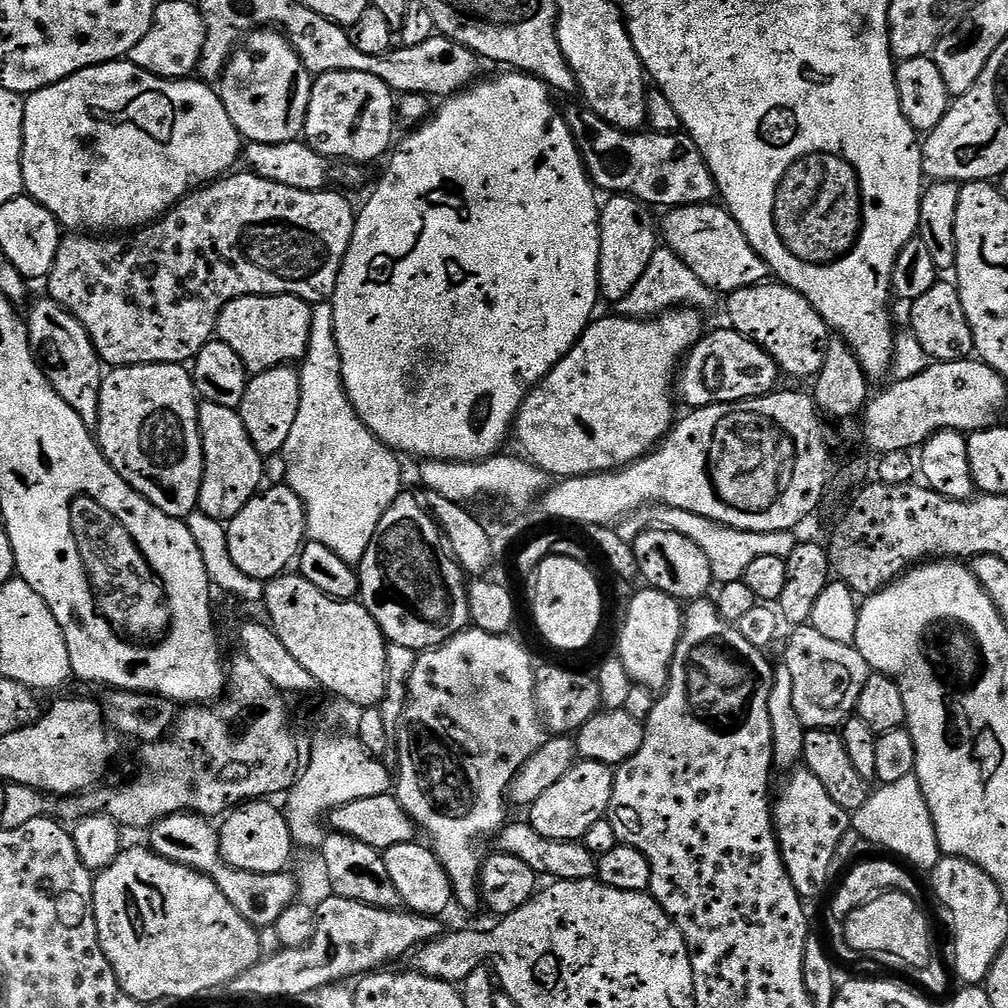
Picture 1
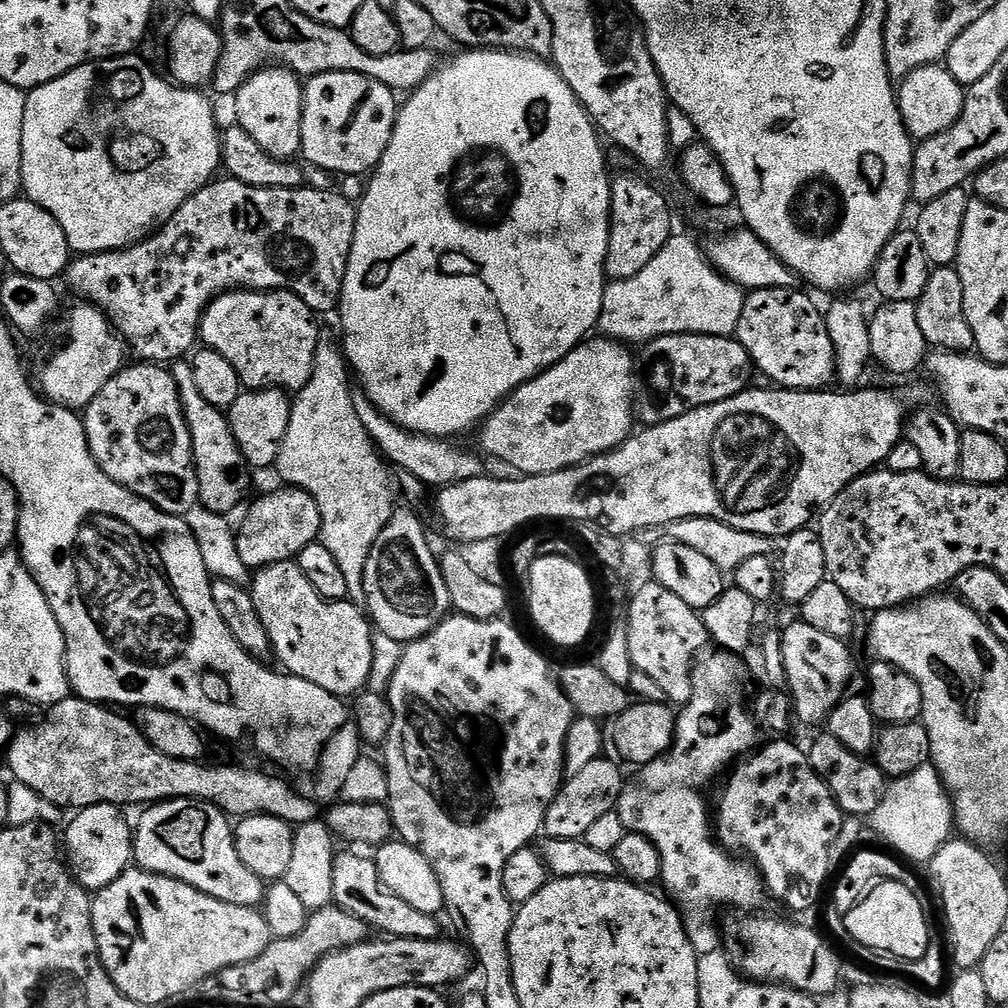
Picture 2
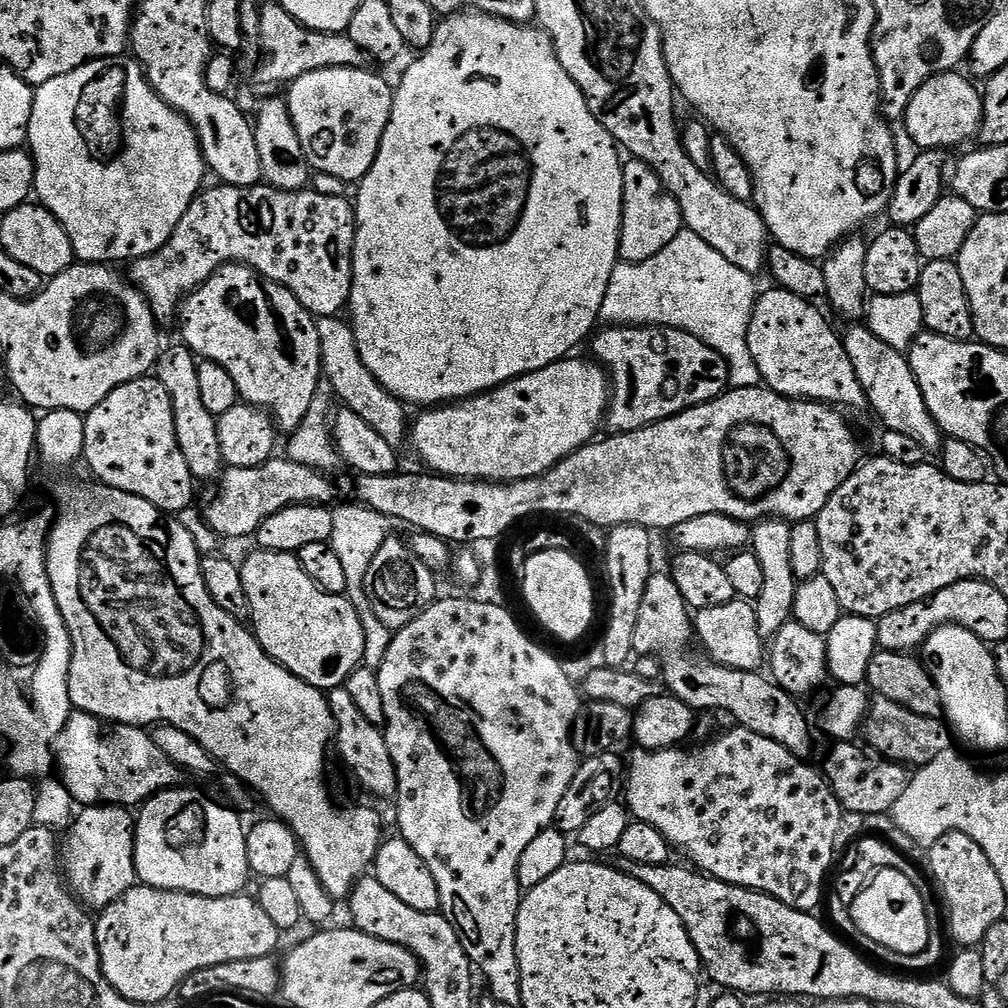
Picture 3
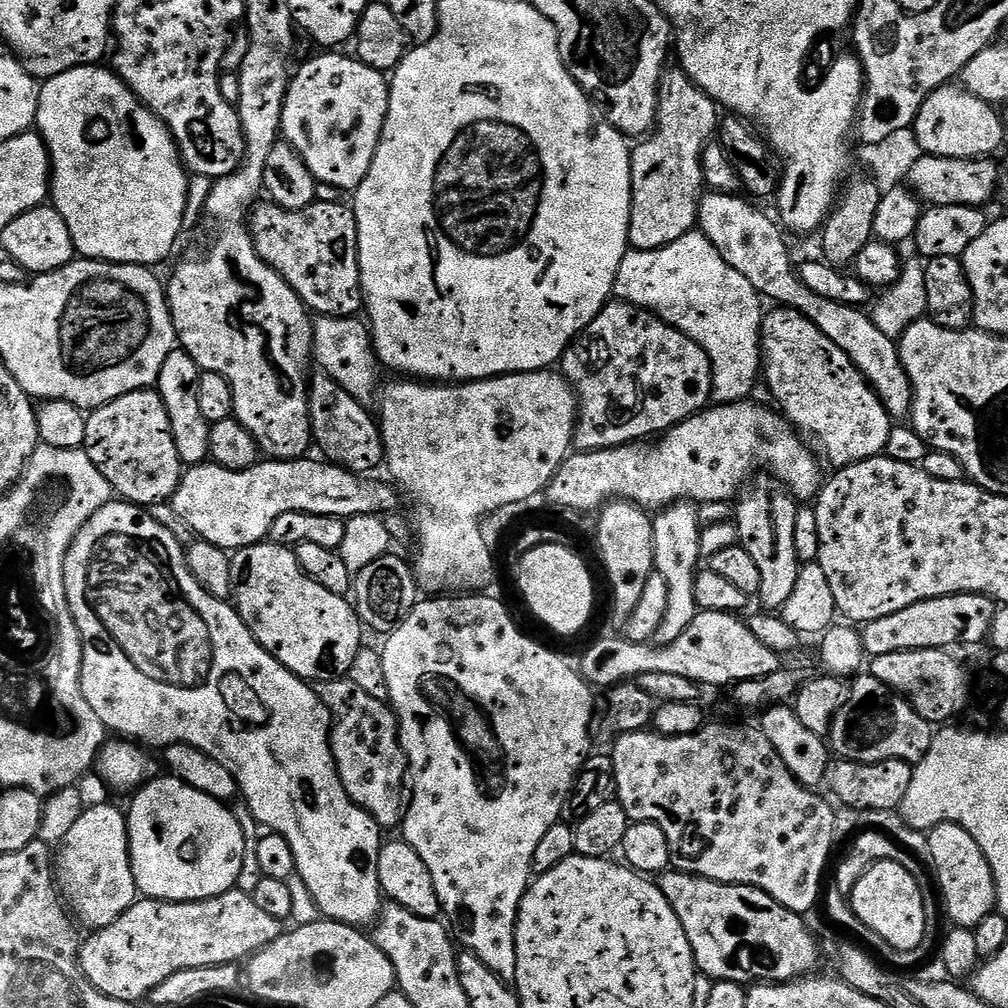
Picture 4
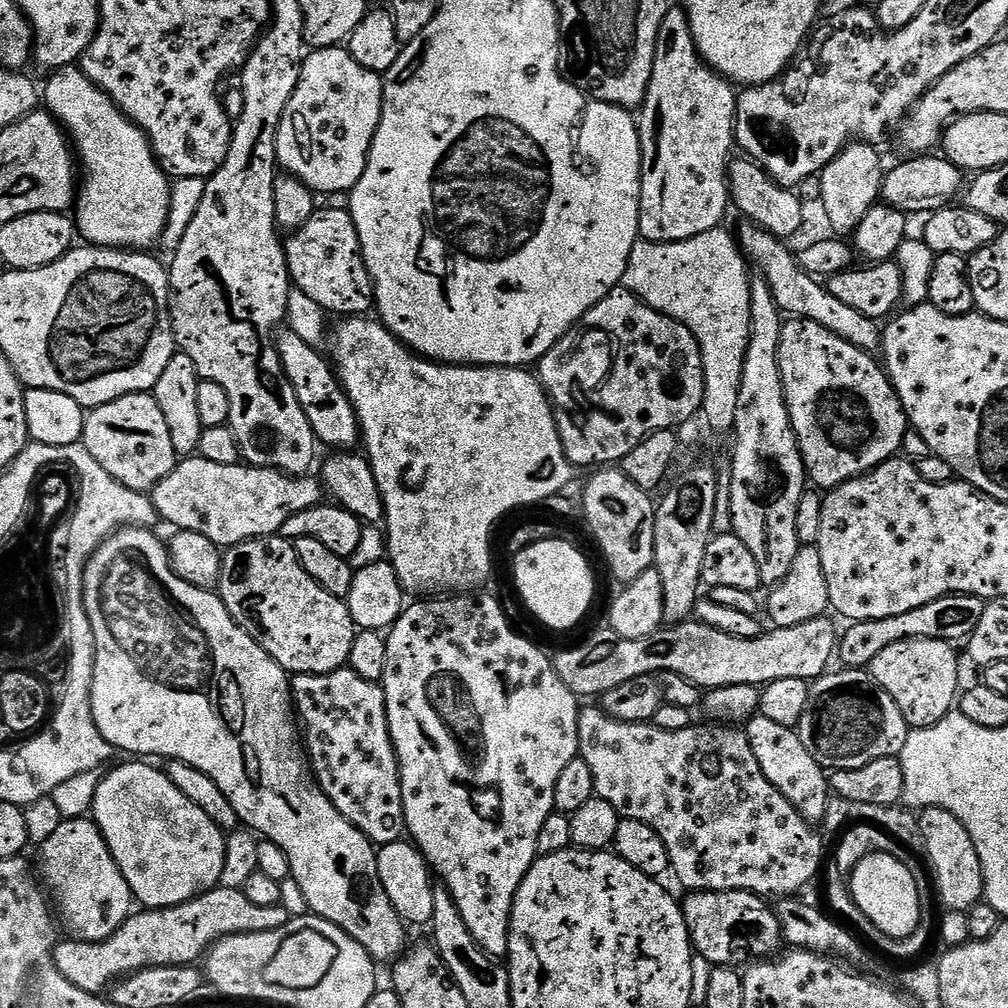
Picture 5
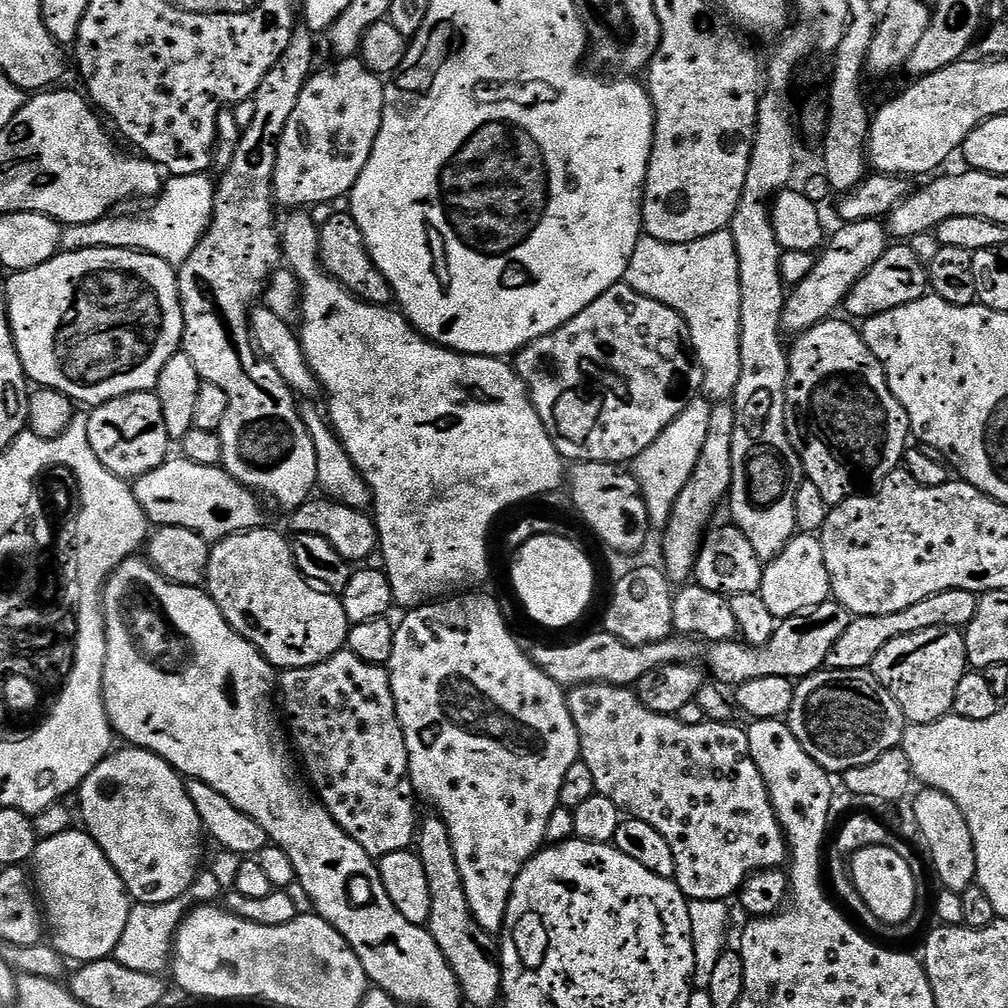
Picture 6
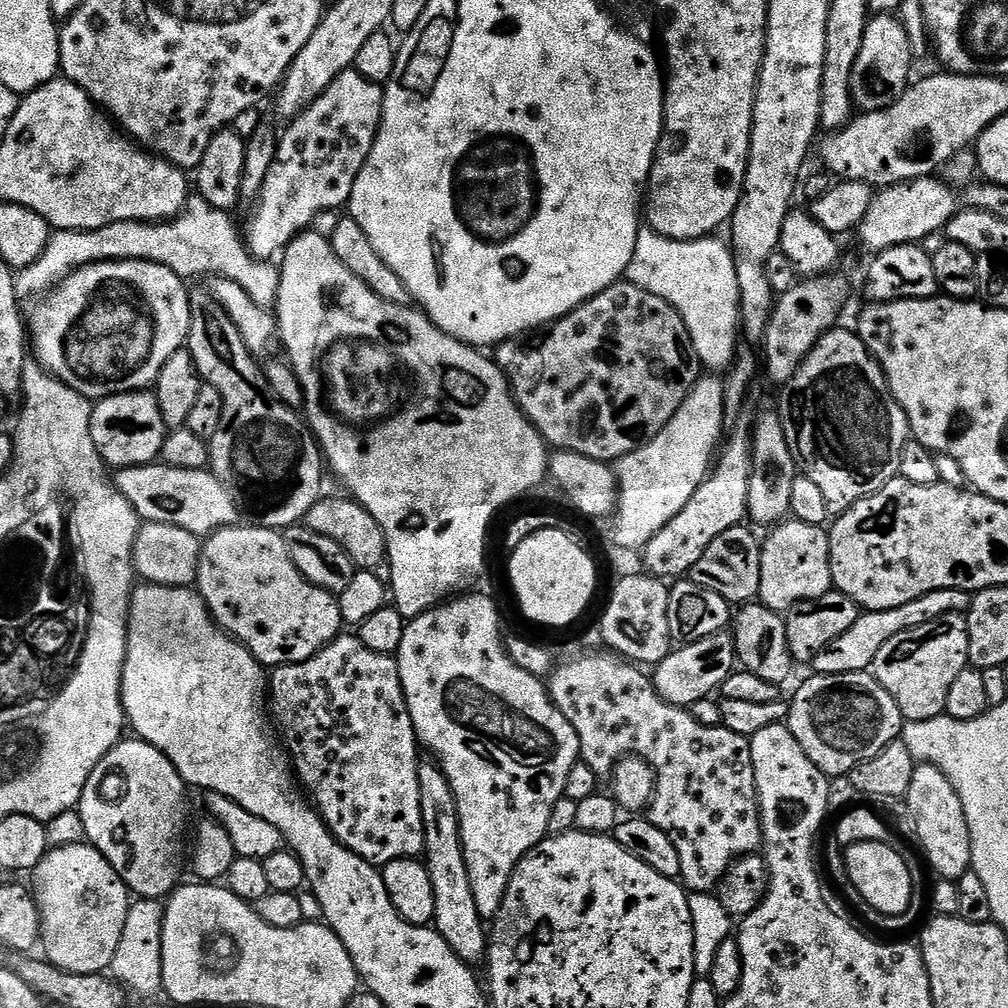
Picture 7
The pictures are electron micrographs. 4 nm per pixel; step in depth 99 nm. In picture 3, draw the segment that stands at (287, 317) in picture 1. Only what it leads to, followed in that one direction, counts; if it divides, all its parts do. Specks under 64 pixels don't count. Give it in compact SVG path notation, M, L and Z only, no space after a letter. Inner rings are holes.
M222 264L201 288L188 293L178 313L178 325L184 335L181 337L188 349L195 352L200 360L222 366L222 370L234 378L240 400L268 413L277 429L284 434L292 433L300 425L321 389L320 384L322 386L316 322L317 317L306 311L290 290L259 276L245 264Z

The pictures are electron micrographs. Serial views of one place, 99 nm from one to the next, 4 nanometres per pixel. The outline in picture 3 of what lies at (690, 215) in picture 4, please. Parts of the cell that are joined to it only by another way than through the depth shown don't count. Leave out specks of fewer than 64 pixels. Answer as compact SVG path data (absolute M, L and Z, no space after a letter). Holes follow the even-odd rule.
M629 159L624 164L622 174L622 226L620 227L619 259L625 264L646 262L646 258L654 258L654 254L658 254L658 250L666 250L666 246L670 246L670 242L674 242L674 238L683 228L682 210L678 206L678 202L674 202L671 194L664 189L658 174L654 174L654 170L650 170L650 166L646 166L646 162Z

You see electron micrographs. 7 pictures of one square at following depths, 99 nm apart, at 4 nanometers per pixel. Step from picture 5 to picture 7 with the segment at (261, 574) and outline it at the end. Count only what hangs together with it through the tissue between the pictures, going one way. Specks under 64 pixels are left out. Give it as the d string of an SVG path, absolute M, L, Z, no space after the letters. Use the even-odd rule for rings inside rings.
M219 528L203 541L196 584L212 619L240 641L259 664L275 670L286 664L306 662L314 654L341 635L344 619L340 613L339 599L333 593L311 584L294 566L286 550L283 535L275 528Z

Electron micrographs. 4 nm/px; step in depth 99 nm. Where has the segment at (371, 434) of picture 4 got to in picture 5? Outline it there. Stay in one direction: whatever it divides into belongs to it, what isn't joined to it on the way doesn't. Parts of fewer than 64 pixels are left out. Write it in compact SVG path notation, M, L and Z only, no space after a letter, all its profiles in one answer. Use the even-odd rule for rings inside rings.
M287 326L275 333L274 343L286 378L290 378L294 394L298 394L298 406L302 406L302 414L306 414L306 422L310 422L317 441L321 445L329 444L328 448L332 450L355 449L362 440L360 423L329 357L325 353L324 357L320 348L302 342L302 338L298 338L298 334L294 334L294 330Z

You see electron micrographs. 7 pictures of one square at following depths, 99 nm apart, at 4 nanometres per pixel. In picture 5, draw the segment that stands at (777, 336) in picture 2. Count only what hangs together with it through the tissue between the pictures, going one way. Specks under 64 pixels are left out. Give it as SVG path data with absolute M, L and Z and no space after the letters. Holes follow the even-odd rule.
M788 318L783 325L778 366L782 374L784 401L804 459L807 479L816 483L813 485L817 489L831 490L893 459L903 449L904 436L910 425L881 361L873 353L863 352L858 346L846 342L846 338L838 338L838 334L826 330L826 326L818 326L818 322Z

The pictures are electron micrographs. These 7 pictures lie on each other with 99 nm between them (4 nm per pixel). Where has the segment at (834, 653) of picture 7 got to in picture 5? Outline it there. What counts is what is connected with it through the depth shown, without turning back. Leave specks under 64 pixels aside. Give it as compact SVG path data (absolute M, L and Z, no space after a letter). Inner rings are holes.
M943 596L926 606L918 606L918 610L906 610L906 614L894 614L894 618L878 618L877 620L857 620L847 625L848 629L843 629L838 640L838 660L844 668L867 669L886 650L886 646L894 646L894 642L903 640L917 640L918 638L930 638L931 640L947 640L949 642L967 641L968 637L974 634L978 622L982 619L982 610L985 601L978 596Z

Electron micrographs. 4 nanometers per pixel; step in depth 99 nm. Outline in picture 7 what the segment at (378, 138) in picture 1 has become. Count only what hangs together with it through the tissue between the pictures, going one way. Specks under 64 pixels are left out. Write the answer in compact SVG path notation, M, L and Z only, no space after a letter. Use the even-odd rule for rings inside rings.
M349 70L338 74L285 132L283 129L276 145L276 163L270 166L255 201L248 232L246 228L246 247L256 259L275 261L295 236L315 225L316 216L347 205L374 146L383 111L383 87Z

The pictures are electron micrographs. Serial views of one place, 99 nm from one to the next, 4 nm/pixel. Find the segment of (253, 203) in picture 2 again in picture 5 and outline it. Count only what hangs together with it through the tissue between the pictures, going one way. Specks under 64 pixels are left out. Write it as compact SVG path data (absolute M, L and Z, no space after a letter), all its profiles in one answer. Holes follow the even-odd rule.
M321 207L304 223L303 228L296 229L284 240L284 253L295 291L314 298L314 302L318 302L325 312L337 312L337 317L351 318L373 311L376 291L366 270L354 218L347 207Z

